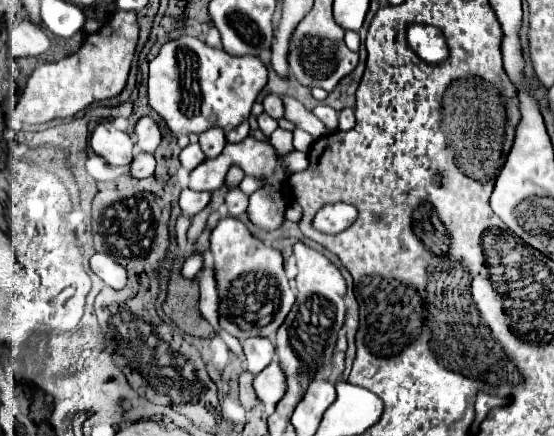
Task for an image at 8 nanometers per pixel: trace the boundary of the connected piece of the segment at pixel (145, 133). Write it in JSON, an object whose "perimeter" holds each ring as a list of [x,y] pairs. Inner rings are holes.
{"perimeter":[[[148,116],[140,118],[136,124],[136,148],[140,152],[154,152],[160,140],[162,140],[162,134],[158,124]]]}

